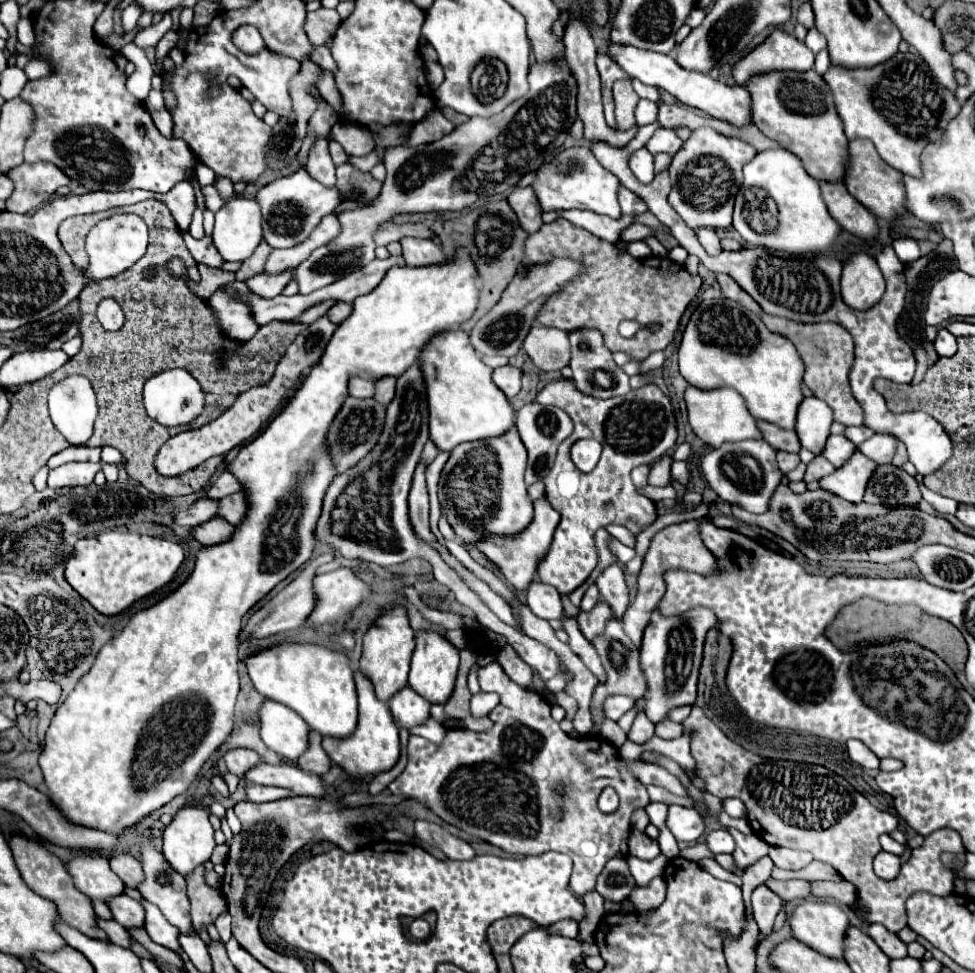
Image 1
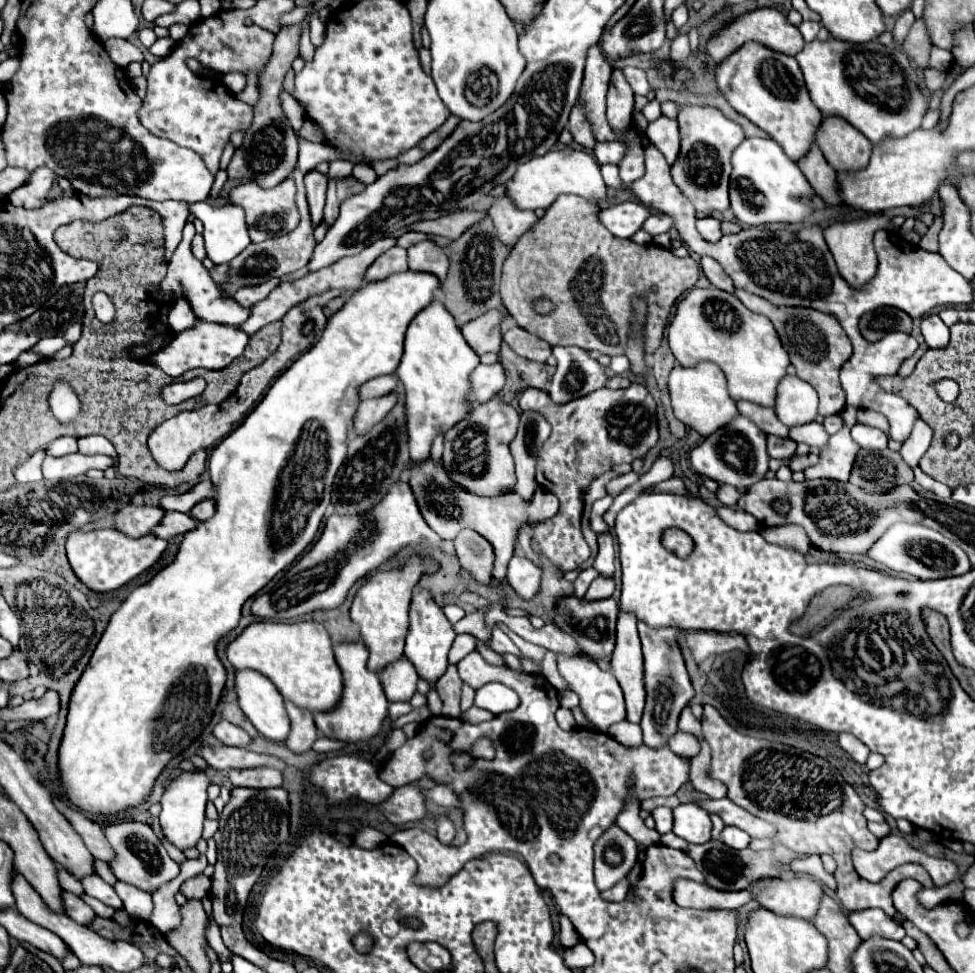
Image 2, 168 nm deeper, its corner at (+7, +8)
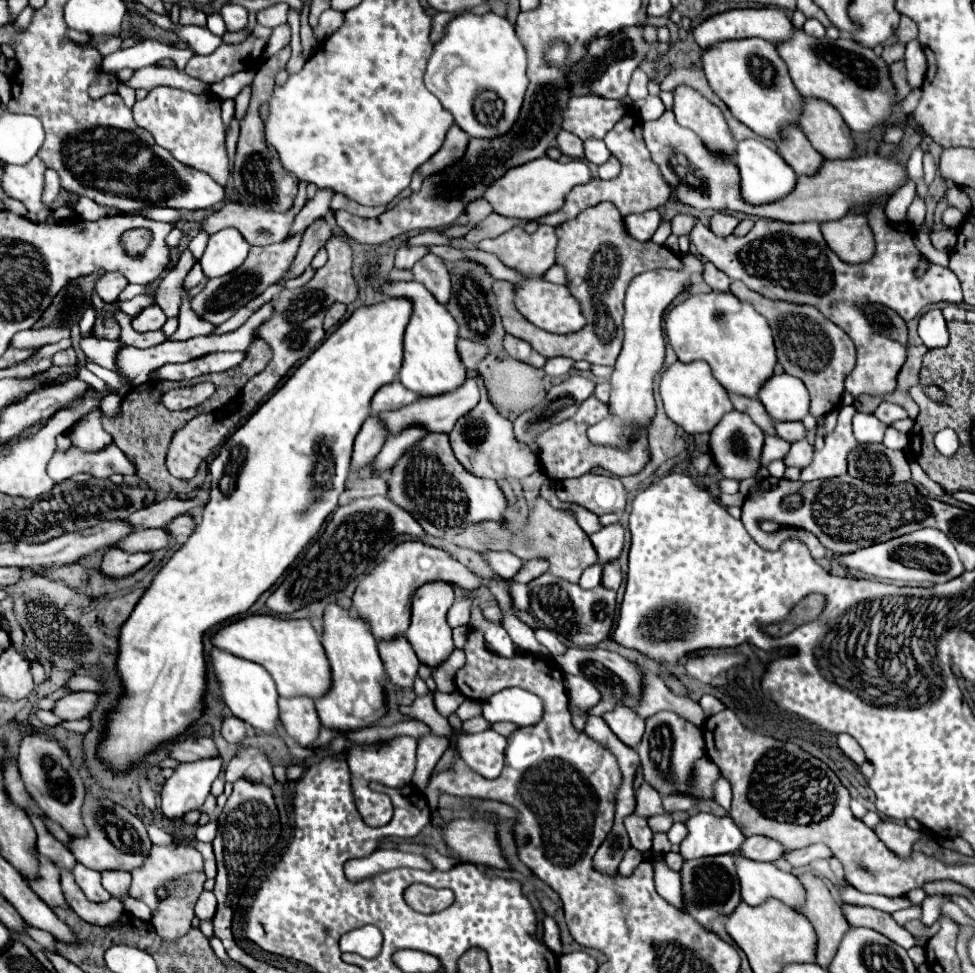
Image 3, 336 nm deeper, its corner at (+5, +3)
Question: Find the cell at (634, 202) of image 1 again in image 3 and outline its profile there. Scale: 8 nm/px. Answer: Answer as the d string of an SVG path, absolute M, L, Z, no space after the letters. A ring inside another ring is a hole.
M610 156L610 160L608 160L606 164L602 164L600 170L598 170L598 176L600 176L602 180L612 180L612 178L616 178L618 174L620 174L620 162L618 162L614 156Z

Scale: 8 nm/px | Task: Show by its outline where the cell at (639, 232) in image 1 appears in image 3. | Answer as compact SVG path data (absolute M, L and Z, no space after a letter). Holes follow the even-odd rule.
M678 214L672 218L672 234L676 236L682 236L682 234L688 234L694 226L694 218L692 216L686 216L686 214Z

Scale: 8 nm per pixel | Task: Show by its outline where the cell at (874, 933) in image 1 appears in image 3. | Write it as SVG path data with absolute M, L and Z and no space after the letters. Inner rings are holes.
M844 904L844 916L848 920L850 926L864 926L864 928L878 928L880 934L888 936L890 940L894 940L896 944L900 944L902 948L912 948L916 944L916 940L912 938L912 934L898 926L890 914L870 908L870 906L848 906Z

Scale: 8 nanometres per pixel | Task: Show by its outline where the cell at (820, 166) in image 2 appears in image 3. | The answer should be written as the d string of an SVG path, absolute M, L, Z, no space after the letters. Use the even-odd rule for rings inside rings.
M798 126L784 130L784 142L778 144L778 150L798 176L814 176L824 162L824 158L812 148L810 140L804 136L804 132L800 132Z

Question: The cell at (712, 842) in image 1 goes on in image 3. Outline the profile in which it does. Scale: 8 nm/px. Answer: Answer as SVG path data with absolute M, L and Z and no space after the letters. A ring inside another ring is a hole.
M748 836L744 844L738 848L738 852L750 860L760 860L760 862L772 862L776 858L782 858L784 848L766 836Z

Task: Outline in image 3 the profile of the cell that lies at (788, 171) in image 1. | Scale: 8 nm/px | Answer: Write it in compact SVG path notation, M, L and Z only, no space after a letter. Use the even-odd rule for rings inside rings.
M760 140L738 142L738 146L736 146L736 166L740 170L742 198L750 206L760 206L760 204L776 202L776 200L780 200L784 196L784 182L790 182L792 190L796 188L796 182L798 182L796 172L784 162L780 152L770 148L768 144L760 142Z

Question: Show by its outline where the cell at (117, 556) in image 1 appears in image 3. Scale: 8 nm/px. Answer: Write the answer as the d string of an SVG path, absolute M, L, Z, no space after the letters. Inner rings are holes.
M108 548L104 550L102 562L100 562L100 572L108 578L124 578L140 568L144 568L152 560L152 552L136 552L128 554L120 548Z

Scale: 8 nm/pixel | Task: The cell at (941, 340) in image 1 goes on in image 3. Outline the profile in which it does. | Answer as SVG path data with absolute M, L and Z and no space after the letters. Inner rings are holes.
M940 308L928 310L918 324L918 334L926 348L944 348L950 342L950 334L946 328L946 320L940 312Z

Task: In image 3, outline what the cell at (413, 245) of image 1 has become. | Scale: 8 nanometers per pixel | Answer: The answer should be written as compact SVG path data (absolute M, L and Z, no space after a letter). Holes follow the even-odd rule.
M426 254L422 260L414 264L412 274L414 280L422 282L440 304L446 304L450 300L450 274L442 258Z

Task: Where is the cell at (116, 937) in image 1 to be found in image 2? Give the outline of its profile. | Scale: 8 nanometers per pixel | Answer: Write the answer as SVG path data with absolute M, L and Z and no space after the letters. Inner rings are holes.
M62 891L62 903L64 903L64 913L68 917L72 917L76 923L84 925L84 923L90 923L90 919L94 919L94 911L74 893L66 893Z

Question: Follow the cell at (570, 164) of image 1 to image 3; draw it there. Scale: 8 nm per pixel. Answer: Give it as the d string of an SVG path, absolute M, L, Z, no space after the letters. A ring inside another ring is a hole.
M548 156L536 158L528 164L510 168L500 180L496 180L484 194L484 198L492 204L494 212L510 218L536 220L540 216L548 216L548 212L558 212L564 206L564 196L578 184L586 184L592 180L590 168L582 160L558 162Z

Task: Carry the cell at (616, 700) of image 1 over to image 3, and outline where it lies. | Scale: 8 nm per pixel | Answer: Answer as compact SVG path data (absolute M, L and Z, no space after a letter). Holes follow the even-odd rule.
M616 704L616 708L612 712L606 712L604 722L612 728L612 732L616 732L616 736L620 736L620 740L630 746L636 748L642 734L644 734L644 720L632 712L632 708L624 708L622 704Z

